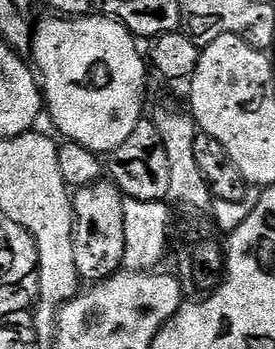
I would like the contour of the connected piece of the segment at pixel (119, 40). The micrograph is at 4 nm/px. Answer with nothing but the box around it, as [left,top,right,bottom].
[32,16,148,155]

